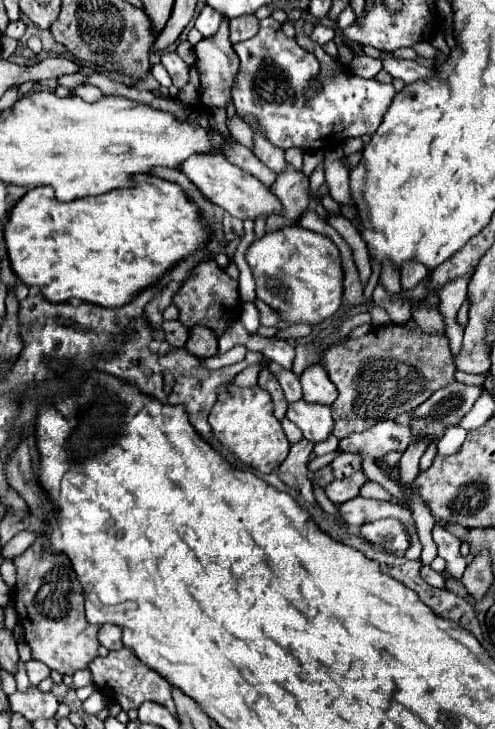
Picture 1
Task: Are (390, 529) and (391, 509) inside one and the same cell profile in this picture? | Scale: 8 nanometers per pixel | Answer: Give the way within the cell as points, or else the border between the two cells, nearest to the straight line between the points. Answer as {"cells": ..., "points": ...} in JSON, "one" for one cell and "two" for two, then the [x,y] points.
{"cells":"two","points":[[362,526],[368,522],[381,519],[393,518],[399,520],[405,526],[407,535],[411,540],[409,548],[403,555]]}

